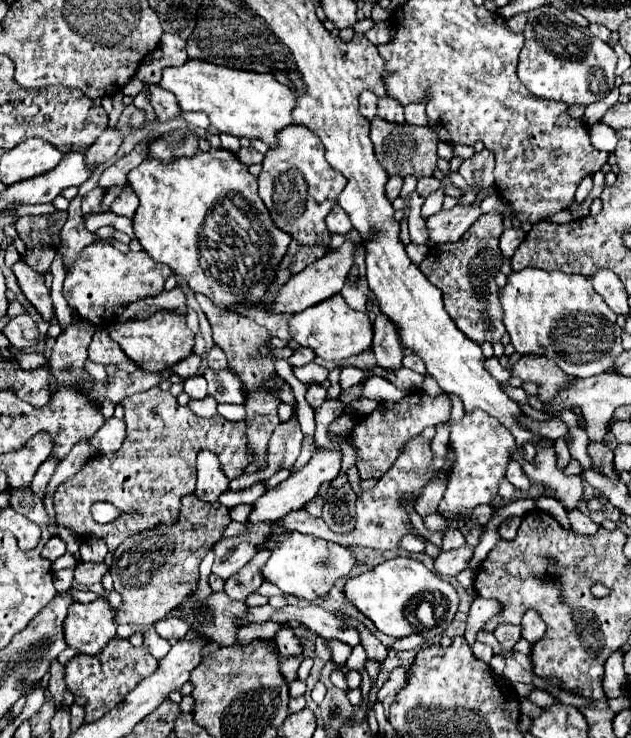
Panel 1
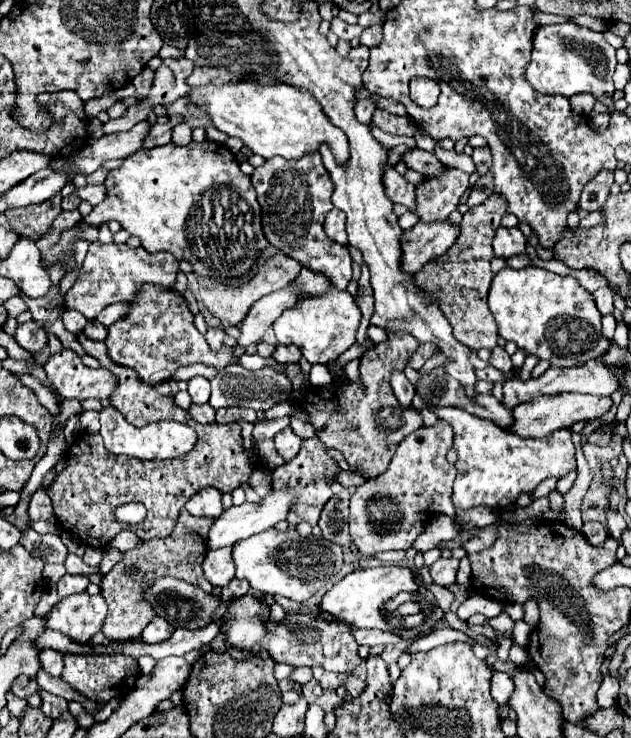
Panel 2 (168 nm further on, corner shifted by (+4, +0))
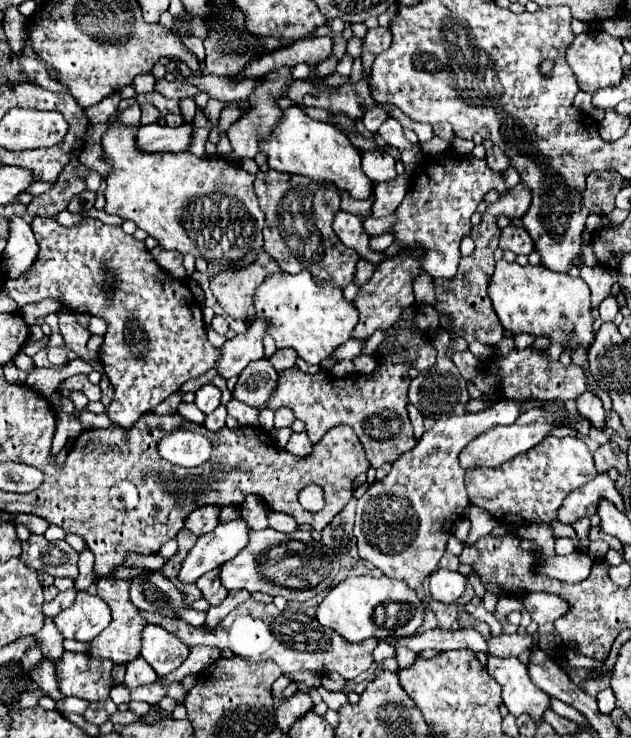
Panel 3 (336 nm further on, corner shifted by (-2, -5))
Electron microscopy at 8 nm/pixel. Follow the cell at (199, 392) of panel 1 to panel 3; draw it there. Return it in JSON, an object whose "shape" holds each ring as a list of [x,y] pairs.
{"shape":[[[208,383],[196,393],[196,407],[204,415],[210,415],[218,405],[220,405],[220,389],[216,385]]]}

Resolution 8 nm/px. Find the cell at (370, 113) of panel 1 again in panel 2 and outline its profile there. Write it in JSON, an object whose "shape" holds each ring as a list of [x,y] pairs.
{"shape":[[[366,98],[356,100],[356,108],[354,108],[354,112],[356,112],[358,122],[362,122],[362,124],[370,124],[374,110],[376,110],[376,104],[374,104],[372,100],[366,100]]]}

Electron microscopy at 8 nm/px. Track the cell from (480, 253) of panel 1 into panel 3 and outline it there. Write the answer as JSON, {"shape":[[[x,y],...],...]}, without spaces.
{"shape":[[[518,183],[514,189],[504,193],[496,203],[490,203],[484,219],[478,227],[472,229],[476,251],[472,257],[466,257],[460,261],[458,273],[454,279],[436,279],[436,311],[448,313],[452,317],[452,329],[458,337],[464,337],[468,343],[480,341],[486,345],[496,345],[502,339],[502,325],[492,309],[492,301],[488,297],[488,283],[494,273],[494,251],[498,249],[500,229],[496,225],[496,215],[506,215],[512,219],[520,219],[526,209],[530,207],[530,189],[526,185]]]}

